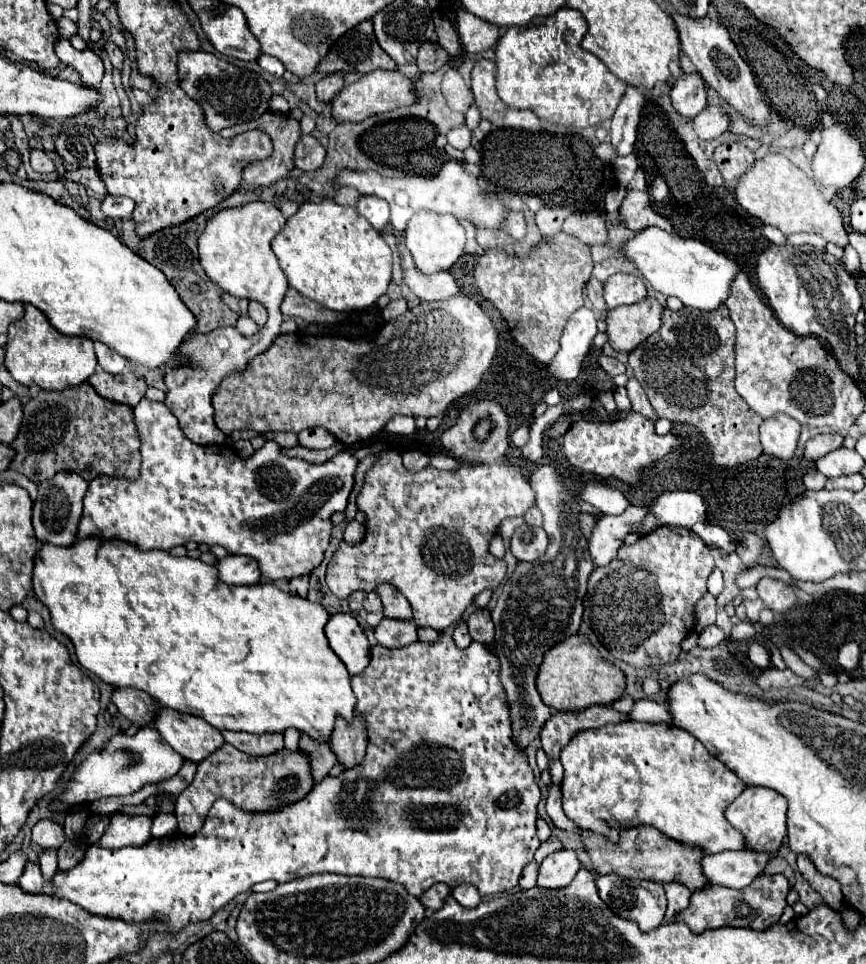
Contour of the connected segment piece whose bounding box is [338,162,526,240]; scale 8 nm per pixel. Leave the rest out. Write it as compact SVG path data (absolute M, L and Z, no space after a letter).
M446 162L438 176L422 178L422 176L406 176L406 178L384 178L372 170L356 172L356 170L340 170L338 184L352 186L360 194L372 194L378 198L384 198L390 204L390 220L394 230L394 236L400 238L402 230L406 228L406 222L416 214L418 210L432 210L438 214L454 214L456 218L472 218L476 228L490 228L490 230L506 230L516 240L524 238L526 234L526 222L522 212L506 212L502 202L482 188L478 184L478 178L468 174L462 164L458 162Z

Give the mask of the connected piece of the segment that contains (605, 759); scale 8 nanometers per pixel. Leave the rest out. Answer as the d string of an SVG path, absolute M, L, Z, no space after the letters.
M626 720L620 724L582 730L568 742L568 746L564 746L560 760L564 764L564 778L560 784L564 812L580 828L598 832L600 824L604 832L608 832L604 836L616 844L620 828L650 824L674 840L700 846L708 854L710 850L746 850L742 834L724 818L724 810L746 788L746 784L718 758L712 758L712 754L692 734L674 724Z

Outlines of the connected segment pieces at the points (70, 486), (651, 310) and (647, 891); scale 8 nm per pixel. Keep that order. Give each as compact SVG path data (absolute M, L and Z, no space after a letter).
M60 472L52 480L44 480L38 486L38 500L34 504L34 530L36 538L56 546L72 546L76 542L76 528L82 516L82 498L86 494L88 482L74 472Z
M644 298L632 306L608 310L608 344L618 352L632 352L640 342L644 342L660 328L660 316L662 306L654 298Z
M606 874L596 880L596 886L600 890L600 898L620 916L636 922L642 932L650 932L652 928L660 926L664 920L664 908L666 908L666 898L664 898L664 886L658 882L650 880L630 880L630 878L620 878L618 874Z

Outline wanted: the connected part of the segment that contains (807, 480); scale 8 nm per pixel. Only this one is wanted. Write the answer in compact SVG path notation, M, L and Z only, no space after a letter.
M814 470L812 472L806 472L802 480L804 480L804 484L806 484L808 490L820 490L826 484L826 478L820 472L814 472Z

